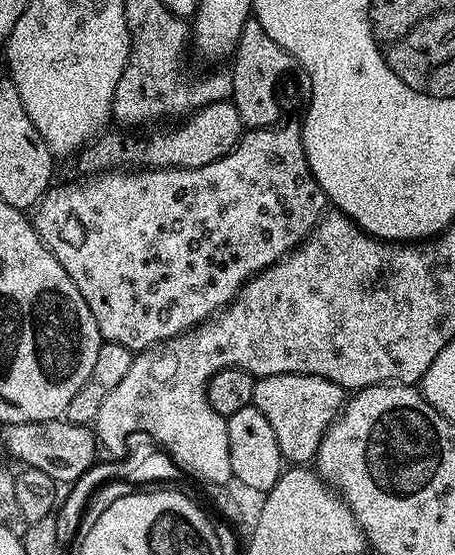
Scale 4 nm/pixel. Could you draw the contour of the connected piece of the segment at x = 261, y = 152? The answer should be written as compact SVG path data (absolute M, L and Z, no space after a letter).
M276 123L265 129L244 132L230 153L226 153L221 159L205 167L196 169L139 167L134 171L104 171L83 179L87 181L71 181L68 185L56 184L44 193L39 204L33 209L33 224L37 235L47 244L48 251L57 259L57 263L65 267L69 279L73 279L77 291L81 291L85 303L89 303L89 311L93 311L93 319L104 341L121 343L121 347L129 347L132 351L142 351L152 349L171 337L187 333L207 318L215 316L220 309L227 308L239 296L245 282L250 281L262 269L277 264L282 257L286 257L292 249L296 249L314 233L315 226L325 216L329 202L327 196L323 194L322 187L311 173L303 146L302 128L298 124L283 124Z

